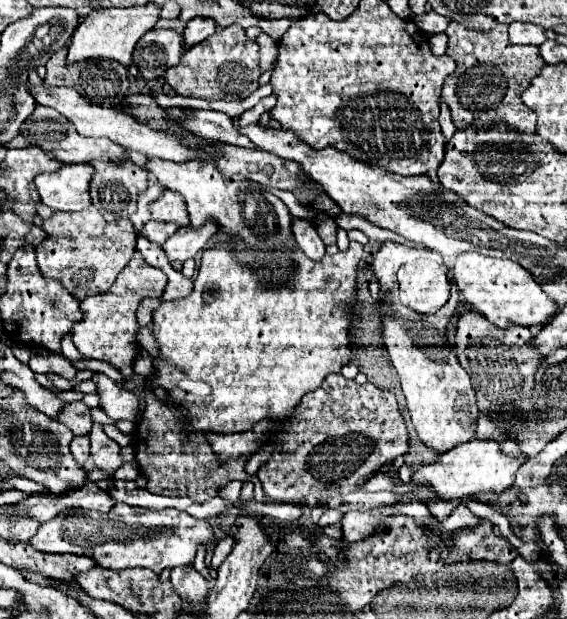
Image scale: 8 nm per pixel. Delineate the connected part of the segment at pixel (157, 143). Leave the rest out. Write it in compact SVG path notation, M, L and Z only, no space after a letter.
M26 83L26 87L28 87L28 91L32 93L32 97L34 97L34 101L38 105L52 107L58 113L62 113L74 125L74 129L84 137L110 137L114 143L118 143L122 147L128 147L132 151L138 151L138 153L144 153L144 155L150 155L150 157L168 159L168 161L186 161L186 159L202 153L200 149L184 147L180 143L180 139L174 137L174 135L168 135L168 133L162 133L162 131L152 131L148 125L132 119L126 113L120 113L120 111L116 111L112 107L110 109L100 107L100 105L92 103L90 99L84 99L76 89L70 89L70 87L46 87L44 83L40 83L36 87Z

